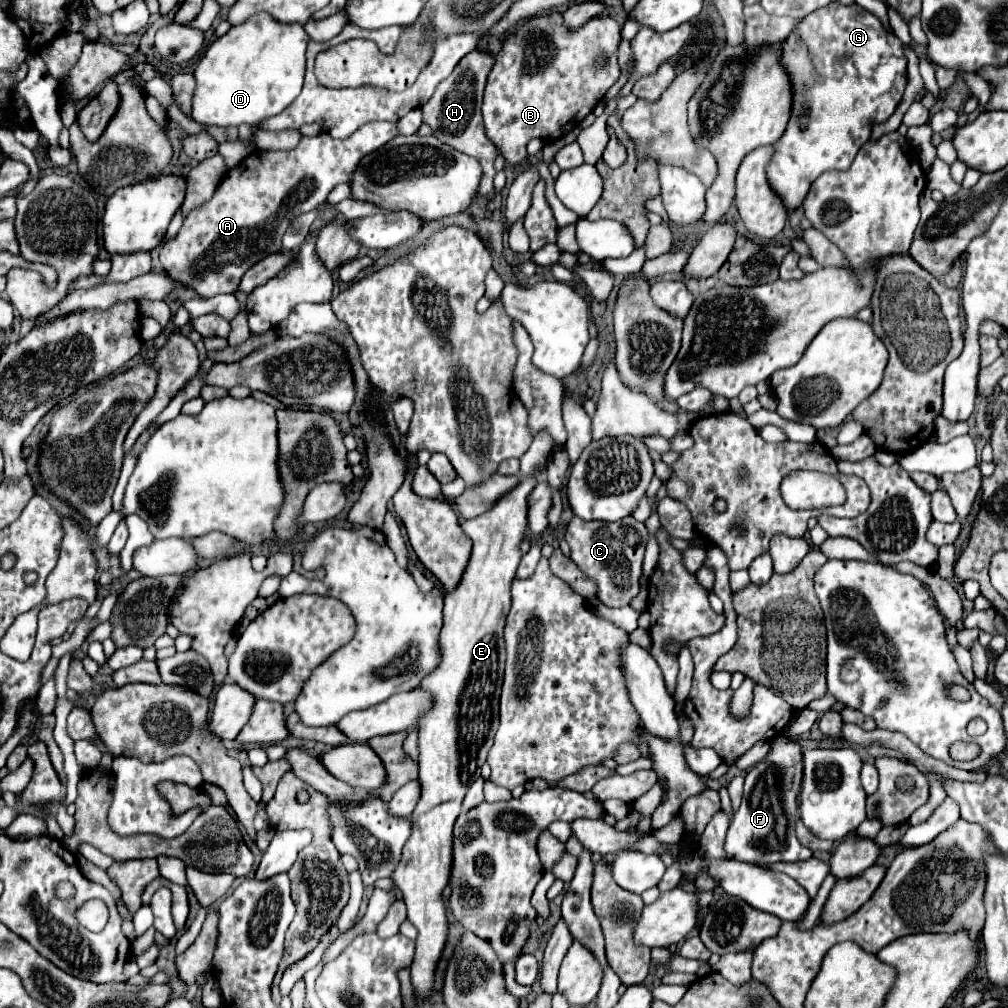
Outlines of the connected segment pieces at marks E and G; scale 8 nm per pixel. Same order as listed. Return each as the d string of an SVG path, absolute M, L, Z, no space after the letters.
M542 466L534 468L532 474L524 476L516 488L506 492L502 498L496 500L496 504L484 512L482 516L476 516L472 520L462 522L464 534L474 542L474 554L468 560L462 580L458 586L446 594L444 600L444 628L440 632L440 648L442 648L442 662L440 666L428 674L420 688L434 694L434 708L420 720L420 784L422 784L422 796L416 804L410 820L412 820L412 836L406 842L402 850L402 860L398 868L392 874L394 884L402 890L404 902L408 908L408 920L416 926L418 938L416 938L416 956L410 966L412 986L414 992L420 998L428 998L434 990L434 974L436 966L442 958L446 940L448 940L448 916L446 916L446 904L442 898L444 888L450 884L450 864L452 860L452 828L460 814L462 800L468 792L468 782L464 780L464 774L474 774L474 780L480 776L480 766L486 760L486 754L492 746L496 728L498 728L498 698L502 688L502 676L504 676L504 624L510 610L510 584L516 578L516 568L522 558L520 544L524 542L526 530L528 530L528 496L538 484L540 476L546 470Z
M832 2L806 16L794 30L796 32L782 44L782 60L788 66L794 88L792 116L782 140L774 144L774 154L766 166L768 184L776 196L780 196L788 214L804 206L812 182L822 172L846 170L852 164L860 146L870 140L870 124L886 122L894 114L908 82L904 44L894 34L888 34L880 20L858 4L840 6L838 2Z

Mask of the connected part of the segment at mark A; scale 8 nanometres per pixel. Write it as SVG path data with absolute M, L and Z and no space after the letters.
M370 122L358 128L358 132L350 134L346 140L336 140L328 132L322 132L314 138L302 136L294 150L252 152L222 178L210 202L188 214L176 238L162 244L160 262L164 266L164 272L170 276L170 280L192 288L202 298L234 294L240 284L240 278L248 268L252 268L268 254L282 250L280 238L296 216L318 208L318 204L324 204L336 184L350 182L350 172L358 168L358 160L362 160L362 156L374 152L374 148L382 148L382 144L386 144L386 140L392 140L396 134L398 122Z

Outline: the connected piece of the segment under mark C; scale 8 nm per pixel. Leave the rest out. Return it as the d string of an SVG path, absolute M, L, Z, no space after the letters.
M574 516L564 534L570 546L570 560L598 584L598 600L608 608L624 608L638 594L638 580L642 574L644 550L648 544L648 530L642 522L626 516L616 522L582 520Z

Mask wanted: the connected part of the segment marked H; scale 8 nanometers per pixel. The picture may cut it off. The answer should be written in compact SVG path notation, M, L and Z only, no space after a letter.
M478 50L466 54L458 62L454 72L436 86L436 92L432 94L432 98L420 108L424 114L424 122L436 130L438 140L442 140L444 144L448 144L468 156L474 156L482 164L484 176L482 176L482 184L480 184L480 196L484 196L484 198L492 198L492 194L494 194L494 186L492 186L492 180L496 174L494 160L498 156L498 148L484 134L484 122L482 122L482 114L480 114L486 76L492 66L494 66L494 58L488 54L482 54Z

